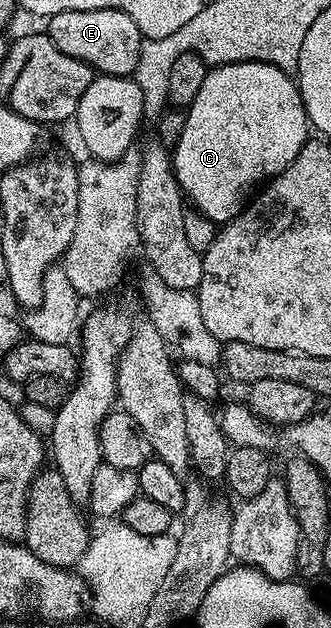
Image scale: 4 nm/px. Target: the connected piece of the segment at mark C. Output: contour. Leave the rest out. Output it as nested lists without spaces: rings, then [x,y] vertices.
[[[237,61],[213,66],[207,70],[199,94],[187,108],[182,135],[172,149],[174,175],[185,200],[221,227],[227,221],[233,221],[246,208],[259,186],[290,166],[309,137],[309,121],[304,111],[303,97],[297,82],[289,74],[274,64],[262,61]]]

